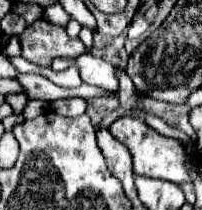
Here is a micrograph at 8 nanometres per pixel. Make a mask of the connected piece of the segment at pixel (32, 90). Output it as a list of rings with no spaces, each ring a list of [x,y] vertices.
[[[35,73],[19,74],[16,78],[25,90],[25,95],[29,100],[41,99],[49,102],[64,98],[93,98],[93,96],[115,96],[113,92],[103,92],[97,86],[81,84],[76,88],[63,88],[55,85],[49,79]]]

